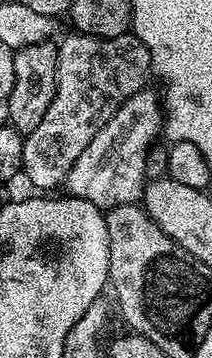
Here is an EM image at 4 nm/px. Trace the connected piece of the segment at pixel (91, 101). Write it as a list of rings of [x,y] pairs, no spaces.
[[[70,34],[66,41],[58,44],[58,81],[56,94],[52,98],[52,106],[48,106],[40,126],[24,137],[24,162],[22,172],[30,179],[34,190],[54,190],[57,186],[65,185],[66,175],[76,166],[76,158],[84,154],[84,146],[96,138],[96,134],[120,110],[120,106],[132,94],[143,91],[147,87],[146,79],[151,79],[152,69],[148,46],[140,42],[140,38],[133,34],[117,36],[116,38],[96,38]]]

